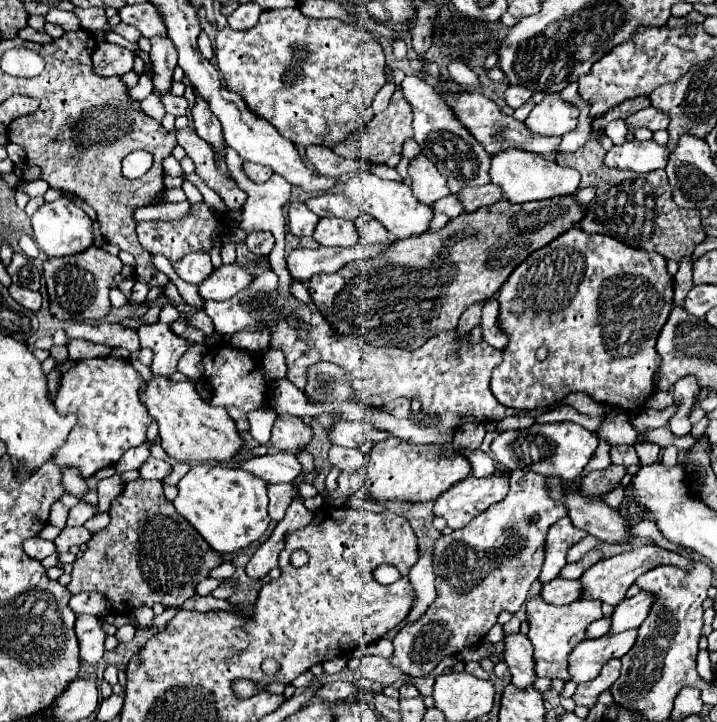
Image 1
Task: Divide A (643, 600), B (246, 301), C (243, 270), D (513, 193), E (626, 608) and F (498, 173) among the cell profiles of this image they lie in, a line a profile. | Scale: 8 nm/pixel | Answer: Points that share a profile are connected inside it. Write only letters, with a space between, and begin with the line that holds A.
A E
B
C
D F

